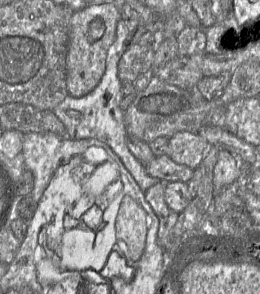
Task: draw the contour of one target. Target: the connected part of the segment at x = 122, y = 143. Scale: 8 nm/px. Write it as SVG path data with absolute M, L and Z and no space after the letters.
M120 20L116 28L115 41L107 53L106 70L98 85L83 97L76 98L68 94L60 104L52 109L52 112L64 124L69 138L76 140L96 139L107 144L119 157L140 189L145 192L159 180L151 177L146 172L145 165L140 163L128 149L126 145L127 132L124 122L124 111L120 108L122 82L118 75L118 63L128 46L128 37L129 30L124 20Z

